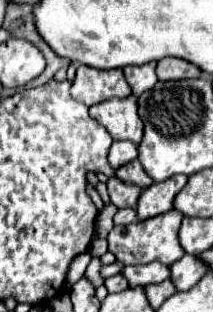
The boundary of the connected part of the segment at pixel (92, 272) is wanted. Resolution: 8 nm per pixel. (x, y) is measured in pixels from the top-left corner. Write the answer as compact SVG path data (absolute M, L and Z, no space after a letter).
M92 257L91 262L89 263L85 275L86 277L98 287L104 283L104 279L100 274L100 269L102 267L102 263L99 257Z

